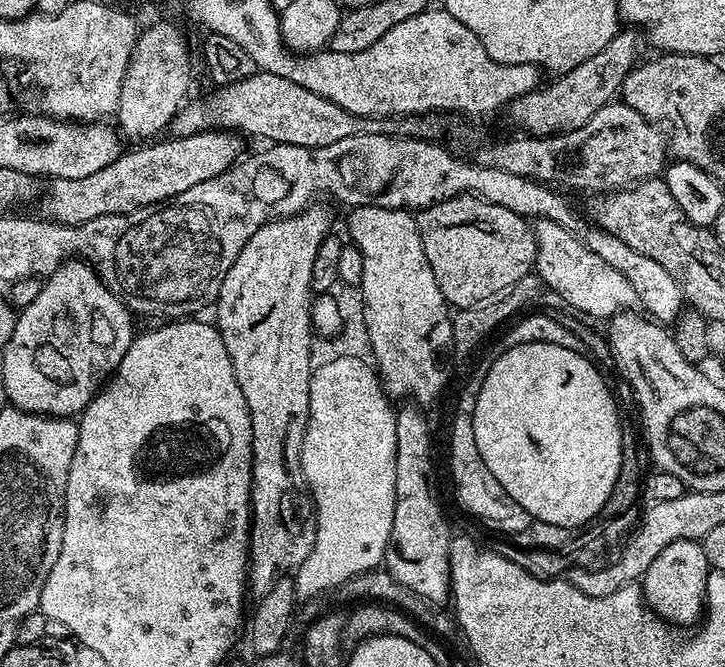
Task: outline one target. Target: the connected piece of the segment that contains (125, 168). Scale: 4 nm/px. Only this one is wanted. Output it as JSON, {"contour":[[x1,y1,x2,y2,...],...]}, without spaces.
{"contour":[[213,130,199,132,189,136,172,136,168,140,157,139,145,143,145,148,136,148,133,152,121,151,120,156,106,170,98,170,90,174,90,178,70,178,69,180,53,179,52,184,43,189,38,203,45,217,58,224,85,224,94,218,102,218,110,214,126,214,151,204,161,204,163,200,182,194,182,190,190,190,190,186,198,186,198,182,206,182,210,178,218,178,218,174,227,172,233,164,241,159,241,137,232,130]]}

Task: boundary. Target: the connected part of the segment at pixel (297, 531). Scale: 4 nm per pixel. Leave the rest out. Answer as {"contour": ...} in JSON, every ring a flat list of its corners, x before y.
{"contour":[[320,202,313,203,295,216,282,216,278,220,268,220,242,246,238,258,226,270,226,278,222,278,220,295,214,301,216,307,216,317,214,323,220,332,222,342,226,346,226,354,230,354,230,366,234,366,234,374,238,378,238,386,242,386,242,398,246,398,246,406,250,414,250,426,252,427,252,518,248,529,248,579,246,588,249,593,253,592,253,597,265,596,272,588,273,582,281,576,291,573,310,554,314,544,314,534,316,533,316,510,312,503,312,494,308,491,308,483,302,470,302,442,306,434,308,425,308,415,310,414,310,378,312,368,310,366,310,346,314,339,314,331,311,322,311,306,314,297,314,273,318,268,318,257,320,247,326,237,333,231,332,216,320,205]]}

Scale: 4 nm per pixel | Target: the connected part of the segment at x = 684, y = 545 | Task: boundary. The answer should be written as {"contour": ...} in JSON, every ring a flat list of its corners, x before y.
{"contour":[[701,541,670,542,670,546,666,546,666,550,662,550,658,558,654,558,650,570,646,570,642,577,642,591,649,608,673,626,695,625,706,607,704,595,709,571,708,559]]}

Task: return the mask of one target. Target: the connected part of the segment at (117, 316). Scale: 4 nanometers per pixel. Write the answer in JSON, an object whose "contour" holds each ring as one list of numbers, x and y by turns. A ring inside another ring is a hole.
{"contour":[[79,258,65,260,63,264,58,266,58,270,48,275,41,283,38,290,38,298,34,298,34,302,30,302,30,306,19,309,16,325,14,326,14,334,10,334,10,342,2,349,2,356,4,356,4,392,12,399,9,401,23,412,37,412,40,416,66,416,72,418,77,414,83,413,87,404,96,397,97,392,104,387,109,377,116,371,116,367,122,362,122,358,126,358,126,350,130,350,134,339,132,319,134,319,133,313,120,297,115,296,101,282,100,276,92,269,87,260]]}

